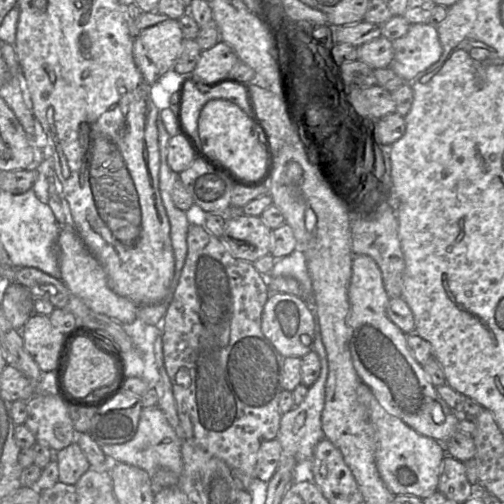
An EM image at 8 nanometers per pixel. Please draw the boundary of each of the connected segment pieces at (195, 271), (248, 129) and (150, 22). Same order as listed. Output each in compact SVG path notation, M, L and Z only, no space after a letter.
M190 224L187 234L186 261L161 324L164 365L172 384L173 396L179 417L177 435L181 439L191 441L201 449L224 460L232 469L233 475L240 479L247 490L249 485L257 479L256 465L259 448L263 442L277 437L282 415L279 410L279 399L283 391L282 377L285 357L279 353L261 331L262 312L268 297L269 289L267 287L266 276L260 274L252 262L234 257L222 240L209 233L202 224Z
M212 99L202 108L198 119L198 134L205 152L220 160L239 177L260 179L266 167L266 146L255 127L254 116L249 116L237 104L226 99Z
M157 11L142 12L136 20L128 21L133 42L135 63L149 85L153 85L162 75L172 69L185 40L179 21Z

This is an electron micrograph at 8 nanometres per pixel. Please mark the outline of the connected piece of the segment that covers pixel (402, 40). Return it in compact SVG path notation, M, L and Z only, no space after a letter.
M429 23L410 24L408 32L393 40L392 46L394 55L389 67L407 83L411 83L420 73L435 64L443 52L437 28Z

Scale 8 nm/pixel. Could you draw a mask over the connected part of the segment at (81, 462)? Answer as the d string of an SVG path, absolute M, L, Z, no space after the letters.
M74 441L54 453L58 464L58 481L75 485L80 477L90 469L90 464L79 445Z

